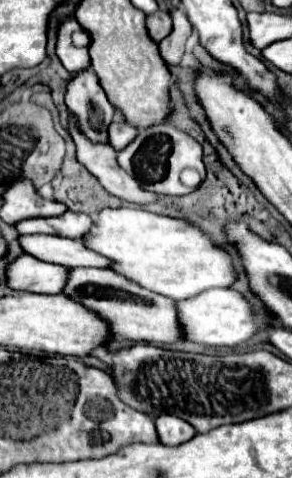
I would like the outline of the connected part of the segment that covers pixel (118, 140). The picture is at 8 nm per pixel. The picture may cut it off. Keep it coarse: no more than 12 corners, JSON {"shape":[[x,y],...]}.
{"shape":[[126,121],[108,127],[108,143],[122,151],[134,137],[136,127]]}

